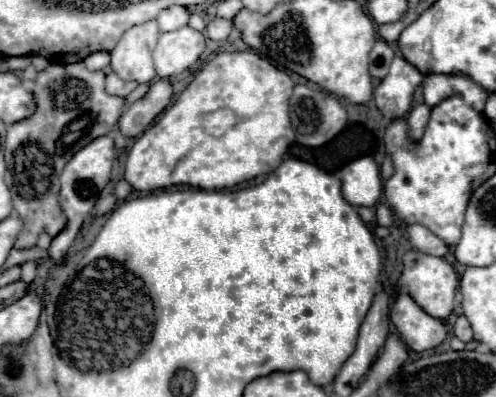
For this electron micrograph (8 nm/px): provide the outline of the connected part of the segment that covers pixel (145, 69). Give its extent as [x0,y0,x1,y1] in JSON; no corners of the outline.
[112,20,158,82]

